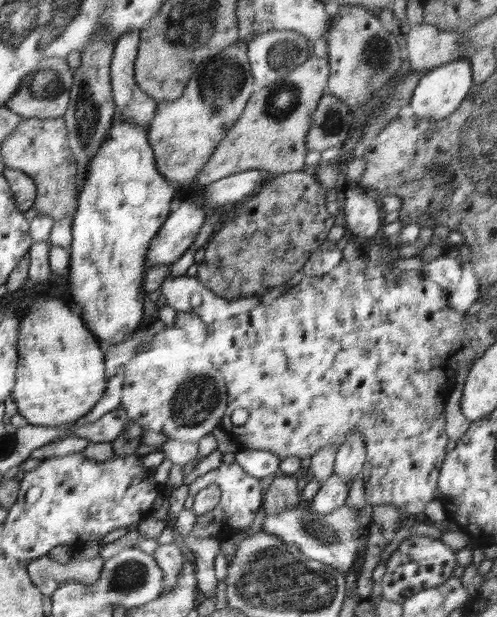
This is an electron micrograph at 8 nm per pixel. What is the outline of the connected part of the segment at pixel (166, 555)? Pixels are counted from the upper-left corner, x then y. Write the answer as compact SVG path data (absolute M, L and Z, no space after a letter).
M178 541L168 544L159 544L158 548L154 550L154 559L158 563L162 573L164 573L164 584L162 584L162 593L170 593L172 589L176 589L178 585L178 577L182 571L182 565L186 563L186 558L182 554L181 545Z

